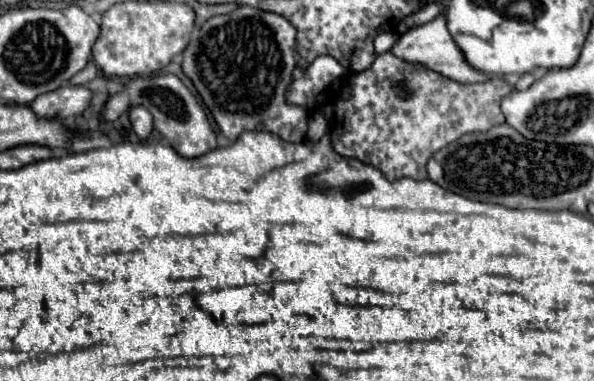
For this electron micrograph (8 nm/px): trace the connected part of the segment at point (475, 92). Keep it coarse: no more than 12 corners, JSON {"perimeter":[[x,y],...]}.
{"perimeter":[[391,51],[335,102],[333,149],[389,181],[505,121],[463,85]]}

